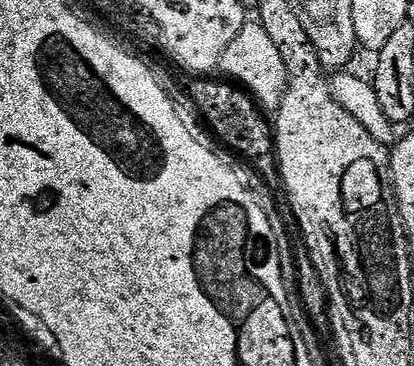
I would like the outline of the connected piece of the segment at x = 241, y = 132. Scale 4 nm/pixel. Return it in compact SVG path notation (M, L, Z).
M199 77L191 87L191 95L195 98L195 107L203 114L203 119L215 130L215 135L223 143L228 143L239 155L244 155L254 170L262 176L263 182L271 189L282 188L283 178L273 142L273 127L259 110L260 104L244 88L222 78Z

